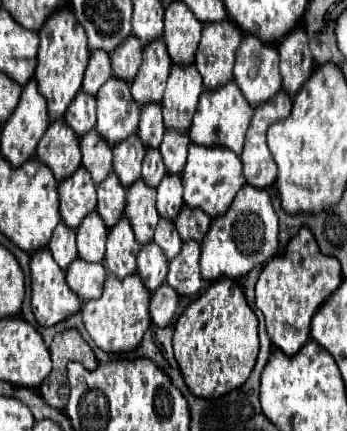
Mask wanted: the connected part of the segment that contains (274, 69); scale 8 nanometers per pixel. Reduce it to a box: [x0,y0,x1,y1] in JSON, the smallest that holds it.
[234,36,282,106]

